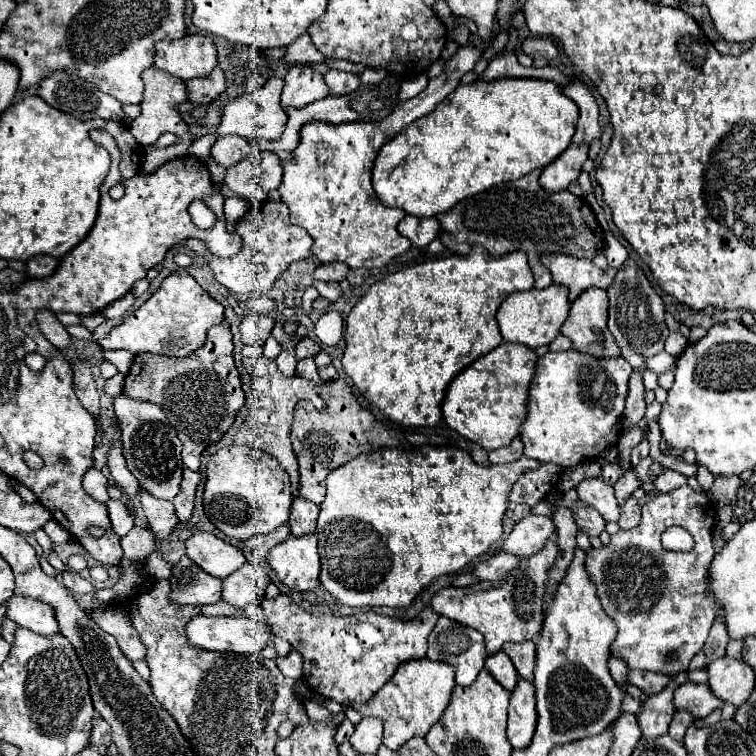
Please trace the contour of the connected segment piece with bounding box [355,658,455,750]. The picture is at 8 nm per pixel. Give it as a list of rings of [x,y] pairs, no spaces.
[[[429,658],[409,660],[397,668],[389,684],[385,684],[377,694],[363,706],[355,706],[361,716],[377,716],[383,720],[385,736],[383,744],[391,750],[399,750],[409,738],[425,738],[429,728],[441,718],[443,710],[449,706],[455,688],[453,668],[445,662],[433,662]]]

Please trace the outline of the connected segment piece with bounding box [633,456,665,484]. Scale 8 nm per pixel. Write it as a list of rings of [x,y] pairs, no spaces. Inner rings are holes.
[[[647,456],[647,458],[643,458],[633,470],[637,472],[637,476],[639,476],[641,484],[643,484],[643,482],[653,482],[653,480],[665,470],[665,466],[659,464],[659,462],[655,462],[653,458]]]

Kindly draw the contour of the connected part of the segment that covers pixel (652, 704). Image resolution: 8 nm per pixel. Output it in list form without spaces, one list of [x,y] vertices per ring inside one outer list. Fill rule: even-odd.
[[[679,672],[671,678],[669,686],[665,686],[659,694],[651,696],[645,704],[643,704],[643,710],[637,714],[637,720],[643,728],[643,736],[645,738],[659,738],[663,734],[667,734],[667,728],[669,728],[669,722],[675,714],[675,708],[673,708],[673,690],[681,684],[687,682],[687,672]]]

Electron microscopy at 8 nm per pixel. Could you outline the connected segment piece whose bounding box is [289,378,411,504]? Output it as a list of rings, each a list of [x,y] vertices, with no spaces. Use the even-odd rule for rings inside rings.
[[[343,378],[325,382],[325,384],[317,384],[317,388],[323,388],[323,398],[329,404],[327,412],[319,412],[313,408],[311,402],[301,400],[295,406],[295,420],[291,426],[291,446],[293,452],[297,456],[297,464],[299,464],[299,496],[303,500],[321,504],[325,500],[325,478],[331,470],[339,468],[341,464],[349,462],[351,458],[365,454],[365,452],[373,452],[375,446],[373,442],[377,442],[377,448],[383,446],[395,446],[399,448],[405,442],[405,448],[411,448],[411,444],[407,442],[403,430],[397,430],[395,426],[385,426],[381,424],[383,420],[375,418],[371,412],[367,412],[357,398],[353,396],[349,384]]]

